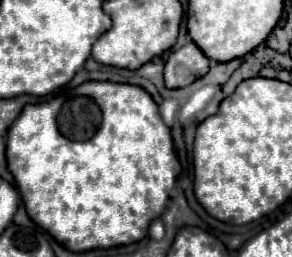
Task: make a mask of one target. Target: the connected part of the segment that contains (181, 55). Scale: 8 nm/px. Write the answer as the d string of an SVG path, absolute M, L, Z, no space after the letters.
M189 42L177 52L173 52L165 64L165 86L183 88L197 78L205 76L209 70L209 58L199 50L197 44Z

